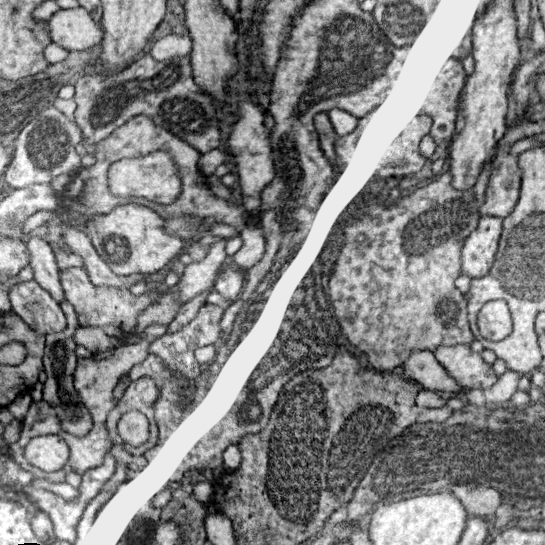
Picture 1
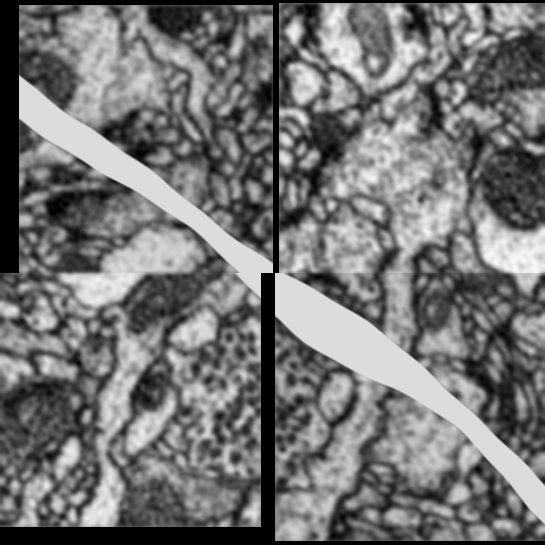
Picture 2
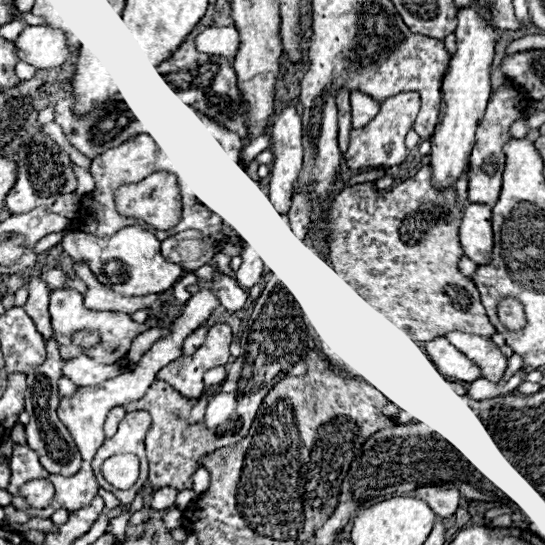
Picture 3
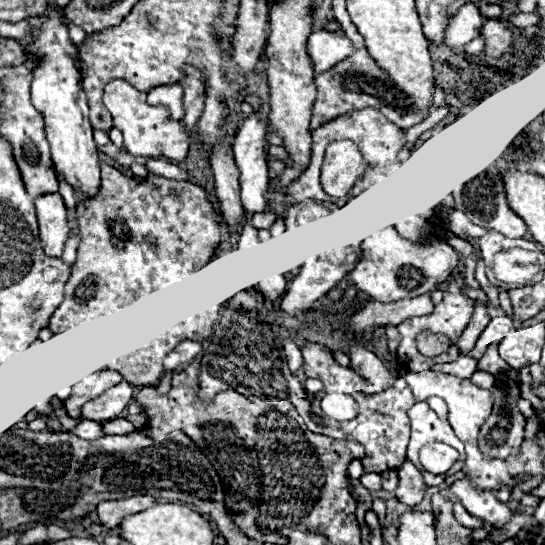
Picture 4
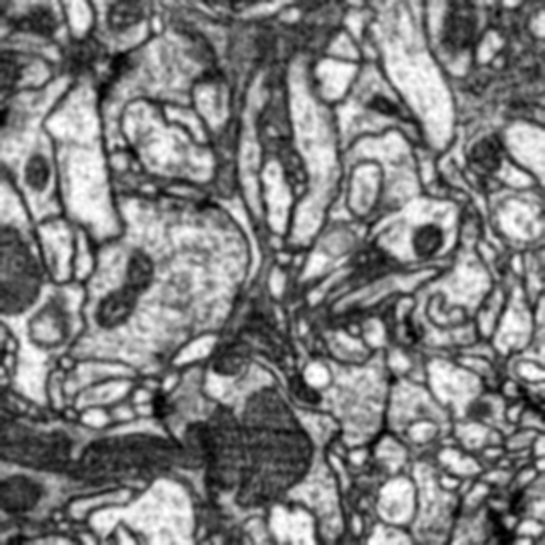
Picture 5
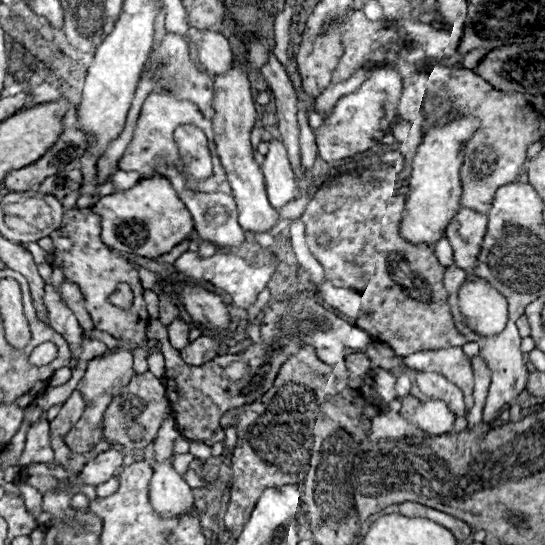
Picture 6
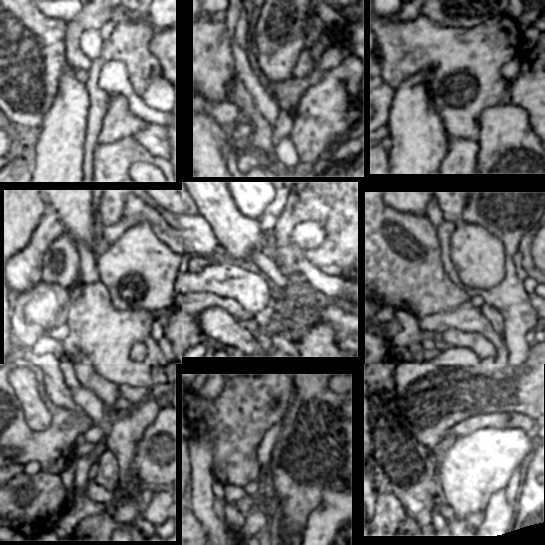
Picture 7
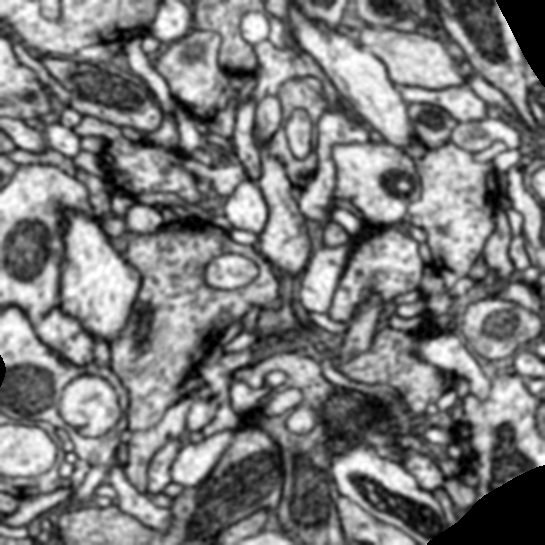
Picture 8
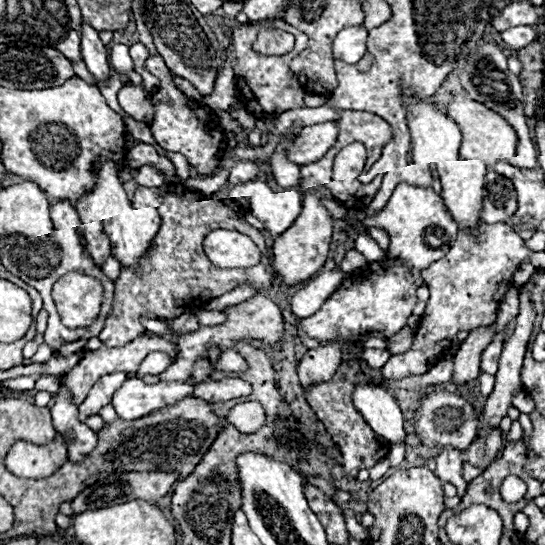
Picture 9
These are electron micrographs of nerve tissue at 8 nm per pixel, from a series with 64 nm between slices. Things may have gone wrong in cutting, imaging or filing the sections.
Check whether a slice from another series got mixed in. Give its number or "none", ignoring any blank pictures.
2

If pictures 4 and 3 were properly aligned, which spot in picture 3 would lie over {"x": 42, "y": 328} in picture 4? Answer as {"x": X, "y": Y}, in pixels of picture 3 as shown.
{"x": 502, "y": 332}

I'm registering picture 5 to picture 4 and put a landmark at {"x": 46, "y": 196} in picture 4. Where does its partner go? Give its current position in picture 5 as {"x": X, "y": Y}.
{"x": 49, "y": 222}

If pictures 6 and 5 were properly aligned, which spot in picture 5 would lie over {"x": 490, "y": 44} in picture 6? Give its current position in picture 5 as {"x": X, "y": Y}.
{"x": 46, "y": 44}

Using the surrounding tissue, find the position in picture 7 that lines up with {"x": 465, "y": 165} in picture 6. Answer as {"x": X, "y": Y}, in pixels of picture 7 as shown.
{"x": 442, "y": 99}

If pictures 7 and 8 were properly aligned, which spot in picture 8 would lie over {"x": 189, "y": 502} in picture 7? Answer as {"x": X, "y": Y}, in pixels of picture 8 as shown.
{"x": 490, "y": 376}

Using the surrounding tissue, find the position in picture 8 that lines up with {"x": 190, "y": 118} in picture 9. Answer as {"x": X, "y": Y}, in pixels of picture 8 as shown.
{"x": 153, "y": 155}

